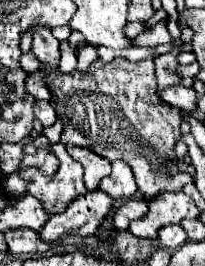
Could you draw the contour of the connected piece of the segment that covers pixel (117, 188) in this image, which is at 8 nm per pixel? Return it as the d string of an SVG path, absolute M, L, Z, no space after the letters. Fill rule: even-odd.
M113 161L113 173L101 181L101 189L113 199L131 199L137 191L133 171L123 161Z

